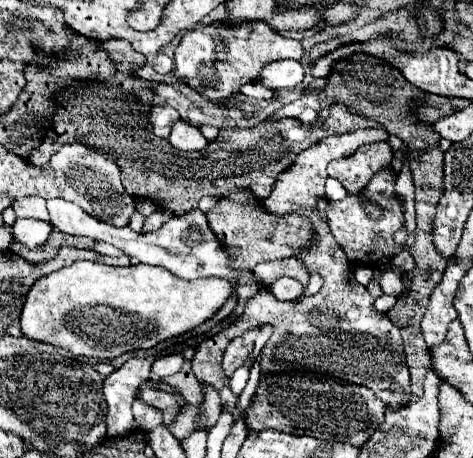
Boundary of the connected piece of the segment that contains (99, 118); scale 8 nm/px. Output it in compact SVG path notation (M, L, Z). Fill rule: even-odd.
M127 40L97 42L109 60L115 64L117 74L113 78L81 80L71 88L55 92L55 116L51 116L51 130L45 140L33 148L29 162L45 168L51 154L65 144L85 144L95 152L109 156L119 168L125 192L131 198L149 198L159 208L171 210L175 216L183 216L197 208L203 196L227 196L237 188L249 188L257 198L265 200L277 176L293 164L299 152L321 142L333 134L345 134L359 128L385 128L383 124L365 116L349 112L345 104L331 104L317 112L317 118L303 124L295 118L267 120L255 128L223 128L215 142L209 142L201 152L183 152L169 144L169 140L153 136L147 114L153 108L155 88L145 86L135 72L147 64L147 58L133 50Z

